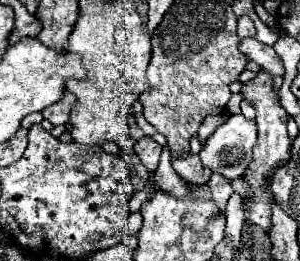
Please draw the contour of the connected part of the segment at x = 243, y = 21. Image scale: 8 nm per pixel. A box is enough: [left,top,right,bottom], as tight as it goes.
[237,17,255,37]

